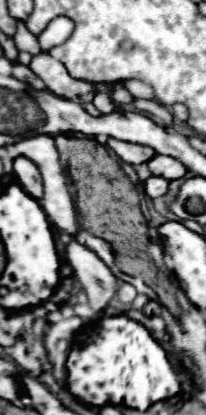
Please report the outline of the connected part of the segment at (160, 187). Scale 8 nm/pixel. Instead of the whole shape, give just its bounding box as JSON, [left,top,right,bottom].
[146,176,168,198]

